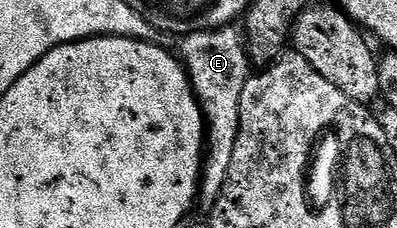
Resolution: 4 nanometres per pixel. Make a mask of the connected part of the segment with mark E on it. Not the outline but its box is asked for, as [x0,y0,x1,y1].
[178,25,252,209]

